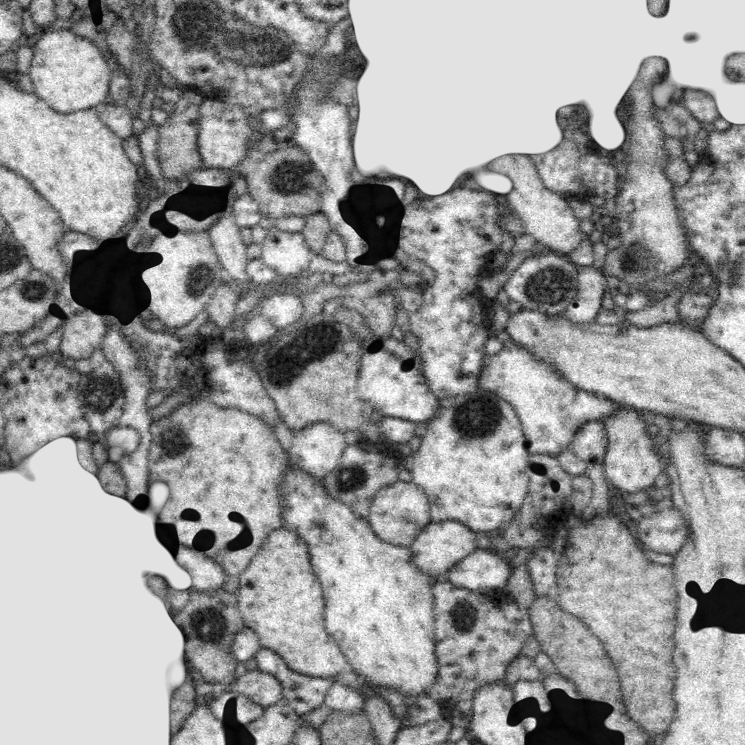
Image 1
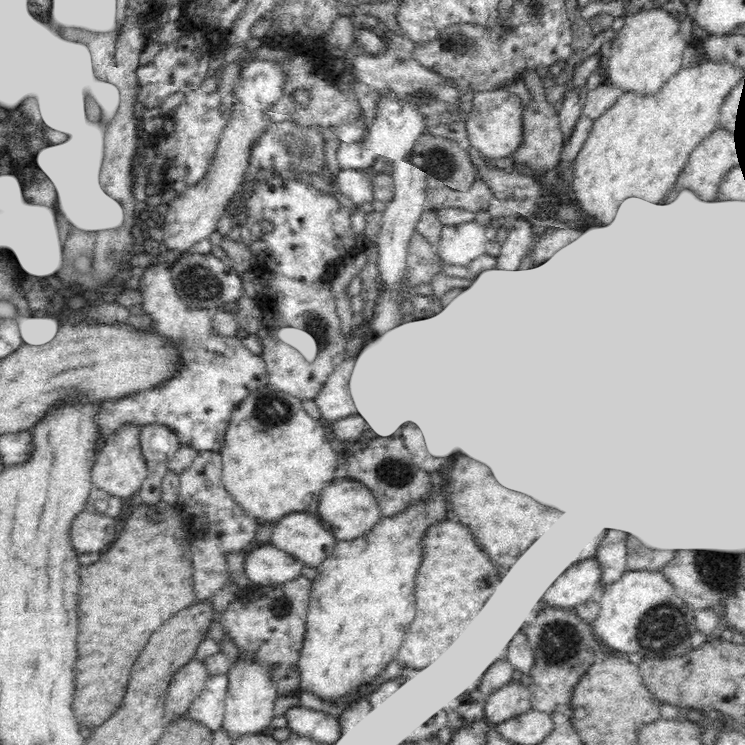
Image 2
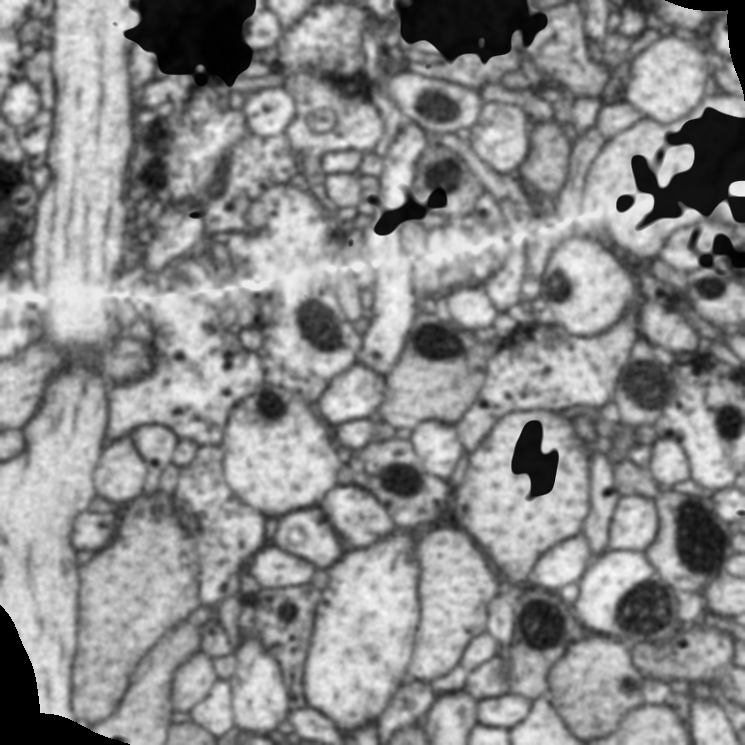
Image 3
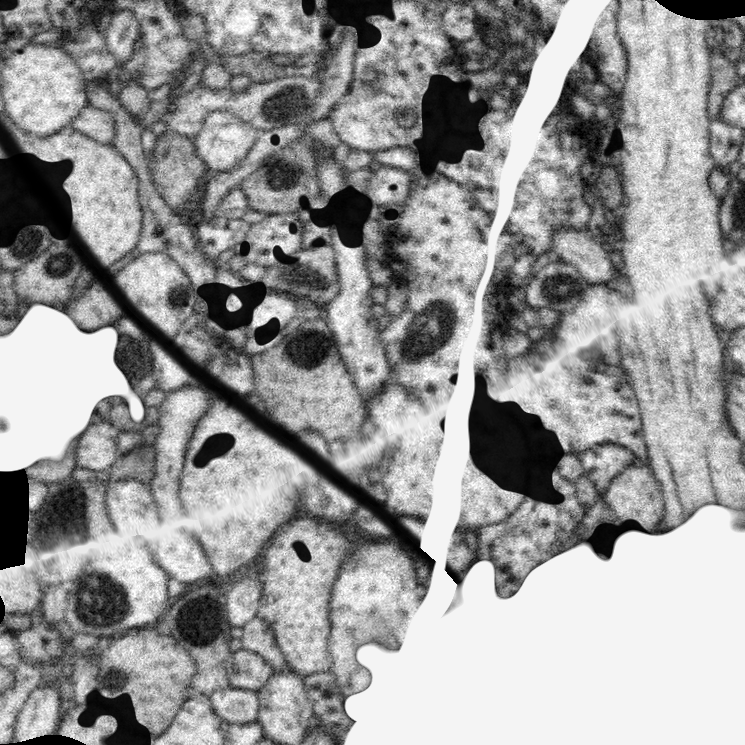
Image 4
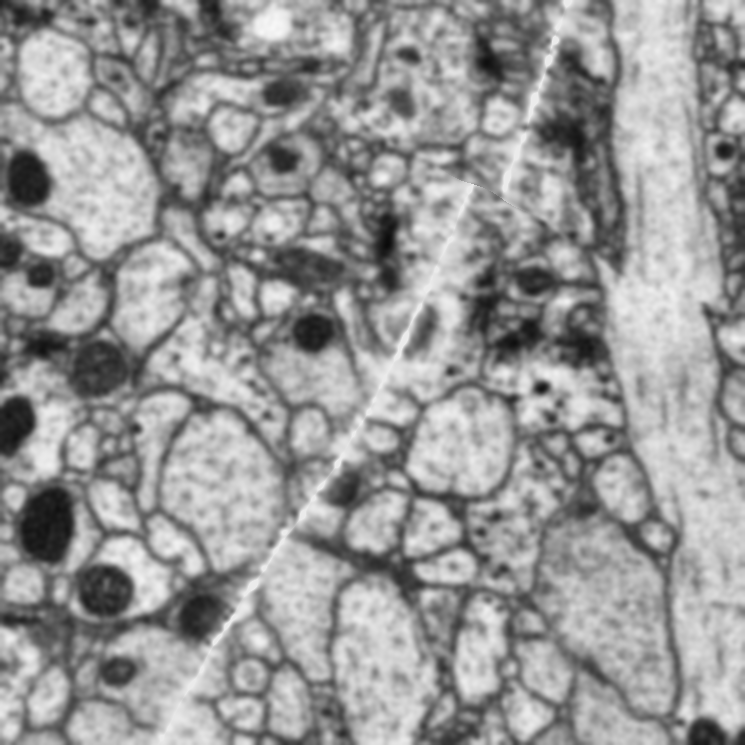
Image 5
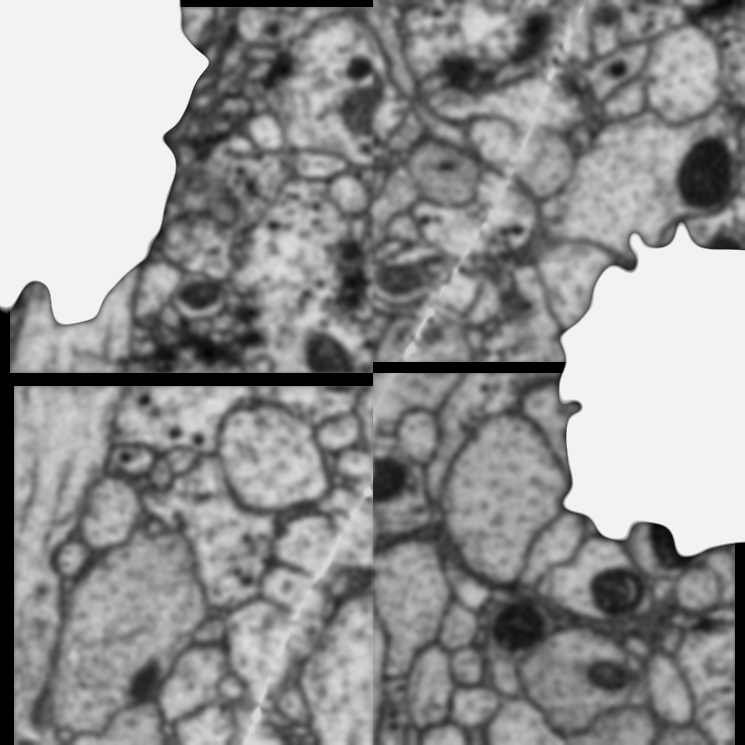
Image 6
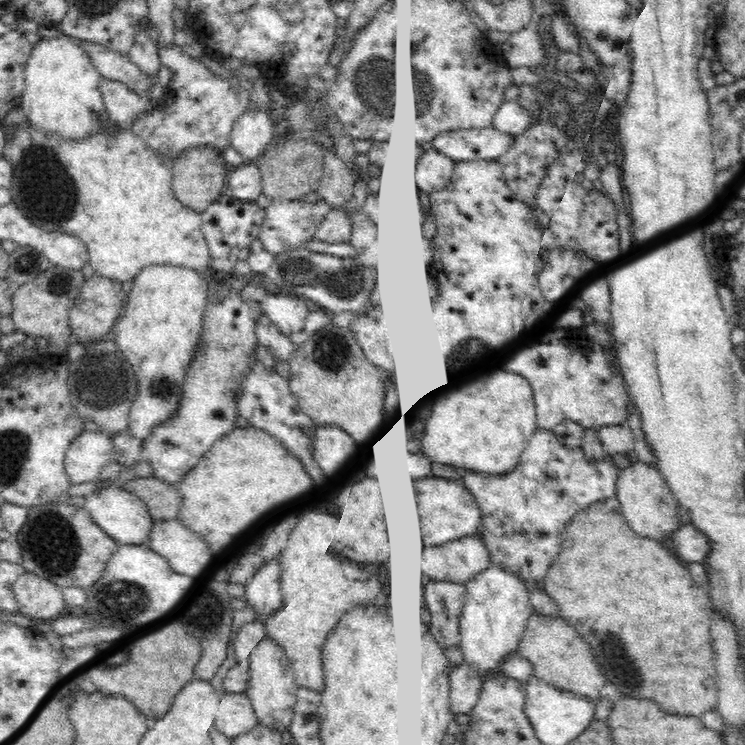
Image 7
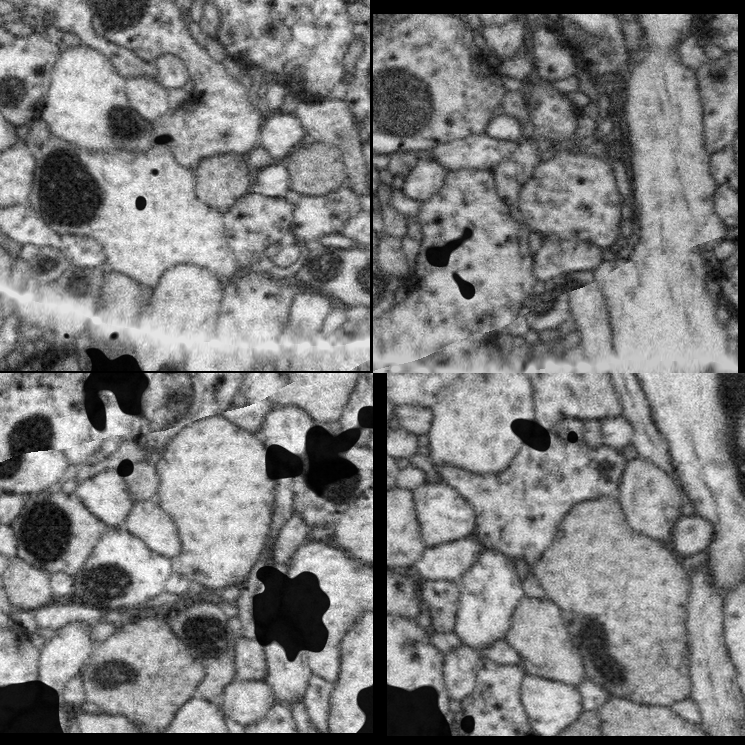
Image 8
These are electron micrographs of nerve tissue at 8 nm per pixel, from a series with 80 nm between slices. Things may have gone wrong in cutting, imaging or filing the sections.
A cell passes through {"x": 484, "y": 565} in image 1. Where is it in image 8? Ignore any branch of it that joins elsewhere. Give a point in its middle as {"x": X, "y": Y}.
{"x": 447, "y": 562}

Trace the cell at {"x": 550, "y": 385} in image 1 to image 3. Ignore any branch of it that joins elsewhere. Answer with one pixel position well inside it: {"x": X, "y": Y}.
{"x": 199, "y": 372}

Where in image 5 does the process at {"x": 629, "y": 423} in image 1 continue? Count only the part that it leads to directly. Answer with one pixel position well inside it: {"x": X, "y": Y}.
{"x": 619, "y": 482}

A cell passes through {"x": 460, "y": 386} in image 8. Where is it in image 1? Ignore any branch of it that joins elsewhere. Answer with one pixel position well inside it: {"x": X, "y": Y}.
{"x": 472, "y": 461}

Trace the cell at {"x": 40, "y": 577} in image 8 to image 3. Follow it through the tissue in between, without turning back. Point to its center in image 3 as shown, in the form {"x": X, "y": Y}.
{"x": 725, "y": 596}

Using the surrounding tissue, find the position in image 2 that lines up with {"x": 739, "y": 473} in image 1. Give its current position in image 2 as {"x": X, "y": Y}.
{"x": 14, "y": 474}

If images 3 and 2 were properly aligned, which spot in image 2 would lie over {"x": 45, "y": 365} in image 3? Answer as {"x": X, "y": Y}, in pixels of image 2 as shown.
{"x": 41, "y": 363}

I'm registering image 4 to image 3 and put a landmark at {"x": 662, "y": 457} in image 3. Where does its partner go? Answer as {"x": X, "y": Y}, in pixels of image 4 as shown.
{"x": 99, "y": 443}

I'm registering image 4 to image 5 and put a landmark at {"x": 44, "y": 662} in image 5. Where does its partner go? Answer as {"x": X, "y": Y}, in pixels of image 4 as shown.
{"x": 42, "y": 670}

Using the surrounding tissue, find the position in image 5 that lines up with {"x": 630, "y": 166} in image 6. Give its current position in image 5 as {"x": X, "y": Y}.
{"x": 106, "y": 172}

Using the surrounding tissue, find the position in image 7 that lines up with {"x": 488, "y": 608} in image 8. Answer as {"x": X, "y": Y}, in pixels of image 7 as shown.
{"x": 493, "y": 613}

